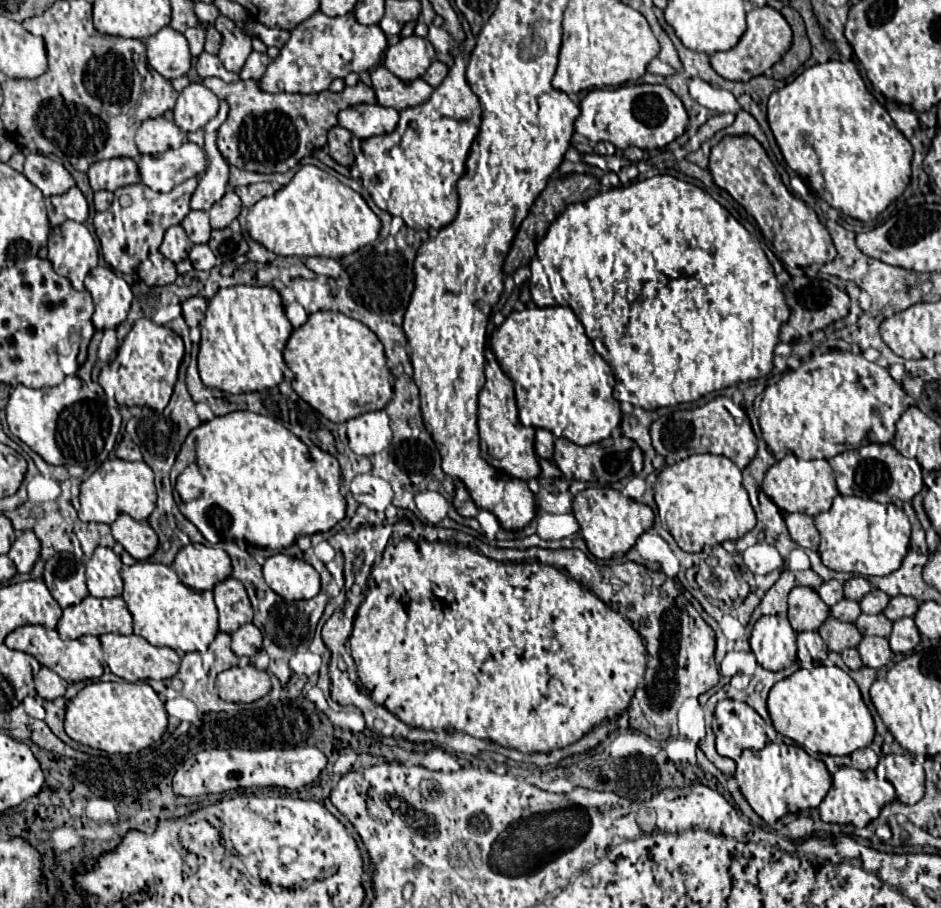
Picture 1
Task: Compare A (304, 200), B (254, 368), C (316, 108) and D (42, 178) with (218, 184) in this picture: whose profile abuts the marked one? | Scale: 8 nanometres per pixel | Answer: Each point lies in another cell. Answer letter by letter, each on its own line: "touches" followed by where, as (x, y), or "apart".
A: apart
B: apart
C: touches (218, 128)
D: apart

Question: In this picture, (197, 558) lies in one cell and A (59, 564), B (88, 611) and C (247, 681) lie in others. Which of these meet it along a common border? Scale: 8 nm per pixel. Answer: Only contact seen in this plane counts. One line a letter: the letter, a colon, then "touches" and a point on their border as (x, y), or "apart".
A: apart
B: apart
C: apart

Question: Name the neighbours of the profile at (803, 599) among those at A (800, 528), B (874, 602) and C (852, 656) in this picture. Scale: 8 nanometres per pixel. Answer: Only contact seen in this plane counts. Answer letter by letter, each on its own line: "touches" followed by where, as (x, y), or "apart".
A: apart
B: apart
C: apart

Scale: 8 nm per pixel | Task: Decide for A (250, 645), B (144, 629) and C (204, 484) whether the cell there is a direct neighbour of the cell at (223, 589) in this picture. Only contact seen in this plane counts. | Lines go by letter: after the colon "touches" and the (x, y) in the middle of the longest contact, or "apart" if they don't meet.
A: touches (240, 626)
B: touches (217, 609)
C: apart

